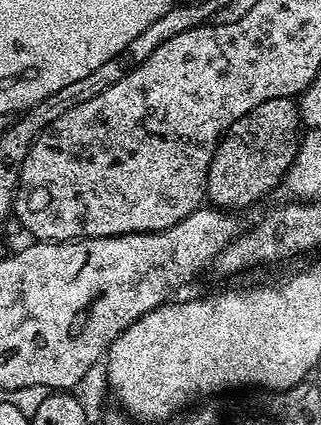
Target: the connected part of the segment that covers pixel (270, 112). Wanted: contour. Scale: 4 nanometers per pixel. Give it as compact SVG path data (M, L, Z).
M289 97L260 103L248 115L236 119L218 142L206 176L206 197L211 206L223 211L246 209L266 197L286 180L286 172L298 154L300 144L298 106Z

